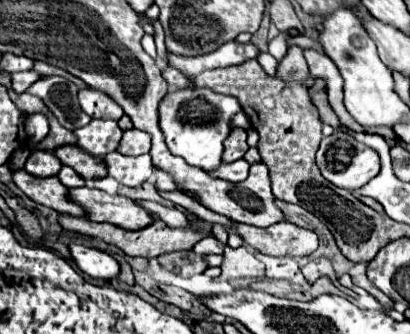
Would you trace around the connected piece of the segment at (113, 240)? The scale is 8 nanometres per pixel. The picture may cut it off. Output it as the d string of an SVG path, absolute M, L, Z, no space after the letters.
M59 215L59 223L67 231L77 231L81 235L99 237L105 243L119 247L129 257L145 257L145 259L159 257L161 253L171 253L171 251L187 251L197 241L201 241L201 239L211 235L211 223L205 223L203 219L189 219L189 225L185 229L171 229L163 221L155 221L151 227L141 229L141 231L125 231L125 229L115 227L111 223L95 223L95 221L87 219L87 217L71 217L71 215Z

